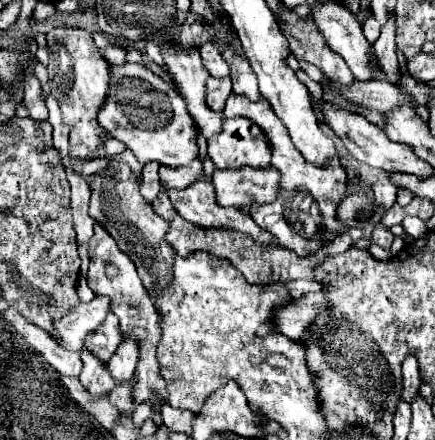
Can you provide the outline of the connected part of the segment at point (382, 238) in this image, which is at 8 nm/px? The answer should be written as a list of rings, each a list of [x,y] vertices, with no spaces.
[[[379,225],[379,227],[375,227],[371,241],[389,251],[389,249],[391,249],[391,243],[393,243],[393,233],[391,233],[387,227],[381,227],[381,225]]]

